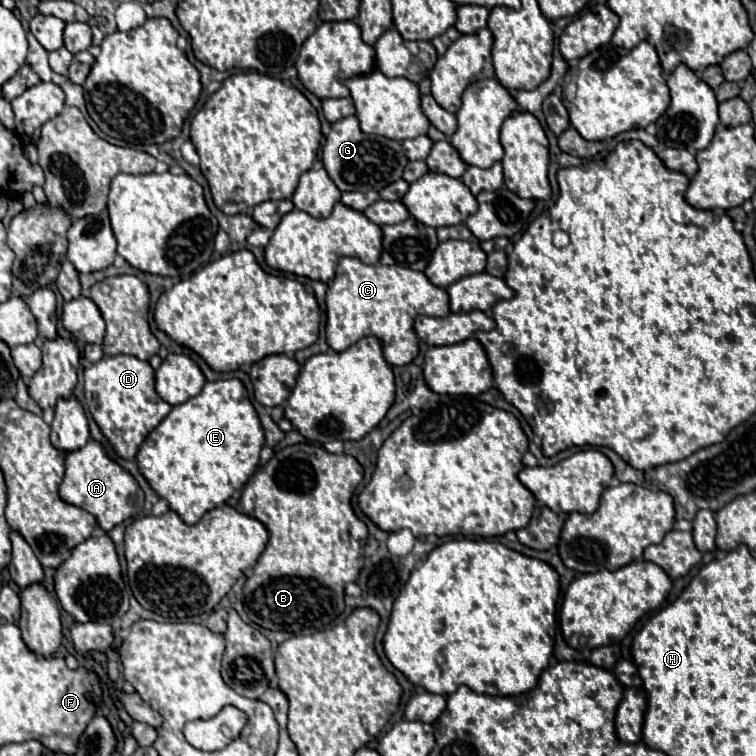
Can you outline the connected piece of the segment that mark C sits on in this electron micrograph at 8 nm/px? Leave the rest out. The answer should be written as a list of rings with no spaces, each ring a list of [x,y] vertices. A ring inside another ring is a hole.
[[[341,258],[335,278],[327,288],[327,344],[341,352],[363,336],[377,336],[383,346],[385,360],[391,366],[409,364],[419,354],[419,338],[415,334],[415,316],[447,316],[449,296],[443,288],[431,284],[425,272],[403,266],[363,264],[359,258]]]

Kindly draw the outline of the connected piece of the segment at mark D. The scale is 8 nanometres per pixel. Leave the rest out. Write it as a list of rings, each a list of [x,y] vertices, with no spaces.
[[[105,356],[85,368],[85,400],[91,416],[109,438],[113,450],[135,460],[145,436],[169,414],[171,406],[155,392],[155,370],[135,356]]]

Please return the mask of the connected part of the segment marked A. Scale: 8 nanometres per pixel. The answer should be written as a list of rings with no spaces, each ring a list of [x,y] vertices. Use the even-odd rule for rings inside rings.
[[[89,440],[83,448],[67,454],[65,478],[59,486],[59,496],[69,504],[91,512],[97,518],[99,528],[103,528],[105,532],[109,532],[123,520],[137,516],[143,508],[143,490],[139,488],[137,480],[115,460],[111,460],[103,444],[97,440]]]

